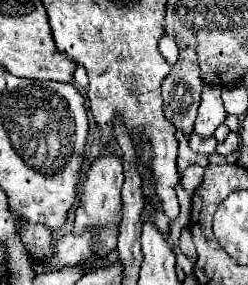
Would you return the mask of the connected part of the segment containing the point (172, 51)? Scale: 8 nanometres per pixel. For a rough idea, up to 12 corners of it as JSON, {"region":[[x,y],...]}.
{"region":[[168,35],[160,39],[158,49],[174,65],[178,45]]}

